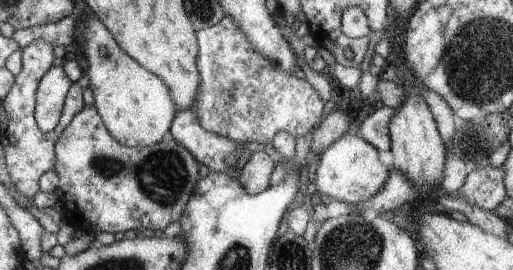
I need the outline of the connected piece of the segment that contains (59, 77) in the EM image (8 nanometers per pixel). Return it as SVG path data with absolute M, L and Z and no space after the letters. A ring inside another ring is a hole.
M52 66L44 82L40 82L40 106L36 106L36 125L50 132L62 119L65 97L73 82L66 76L62 67Z

